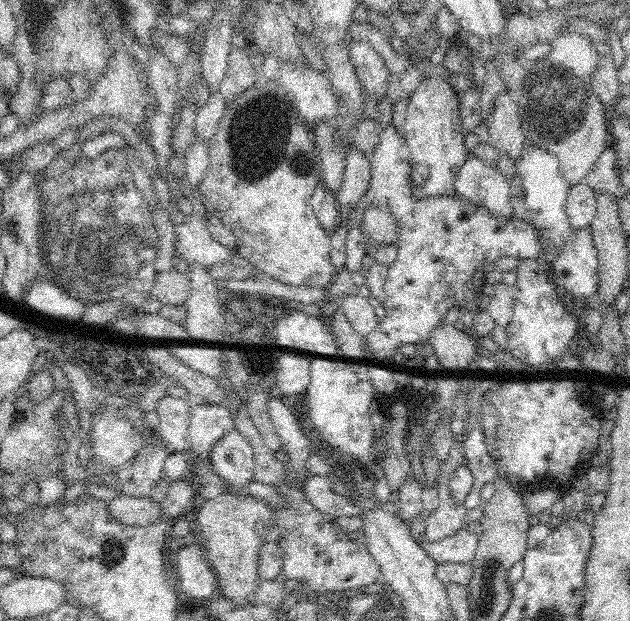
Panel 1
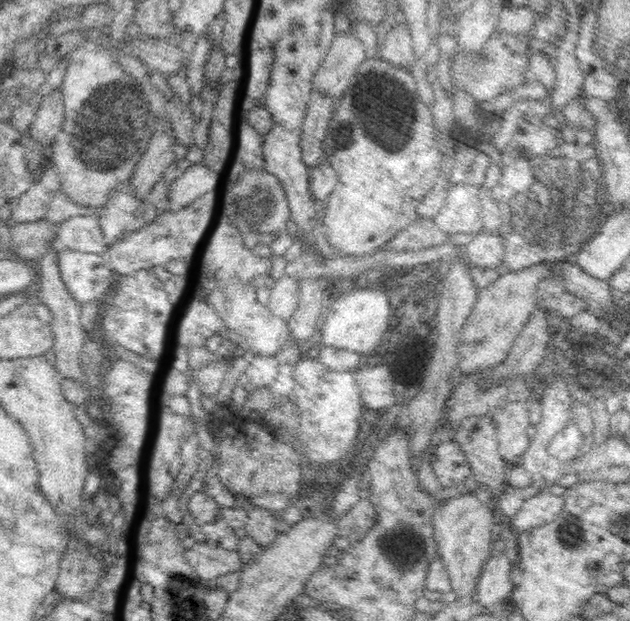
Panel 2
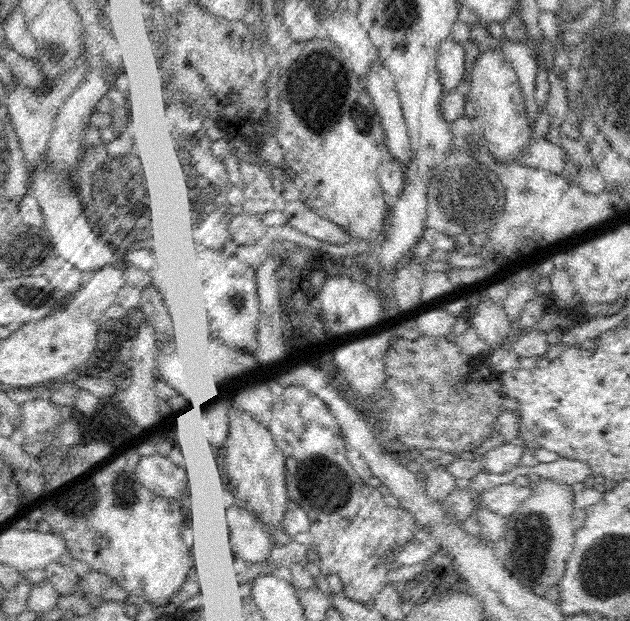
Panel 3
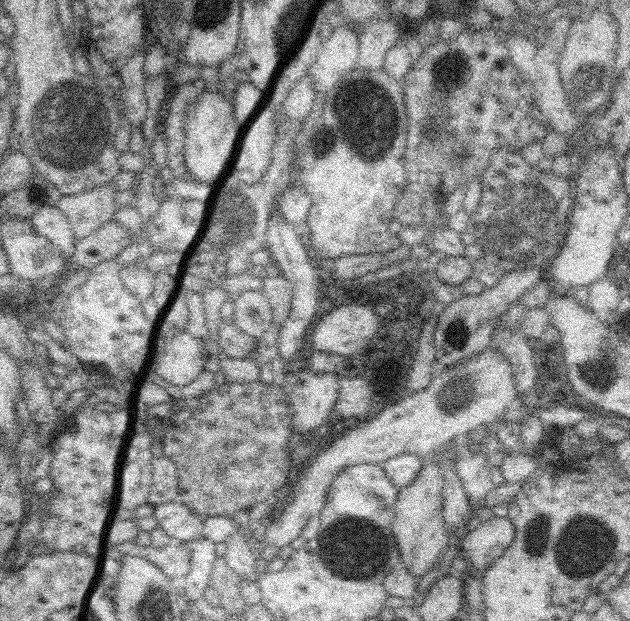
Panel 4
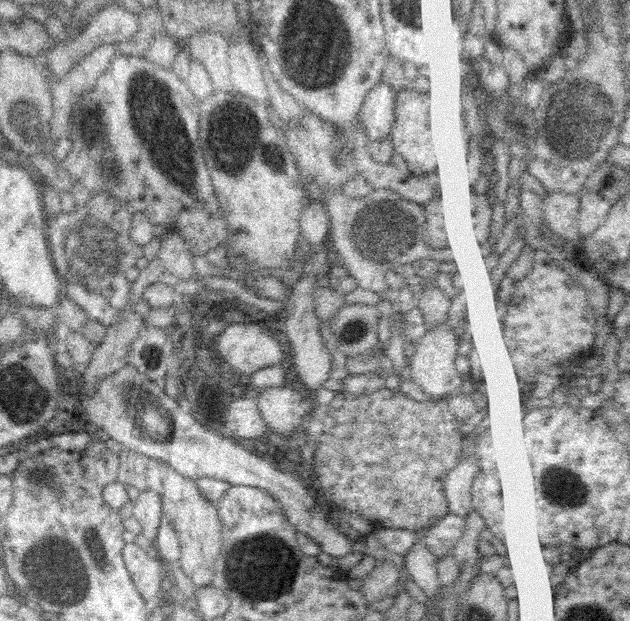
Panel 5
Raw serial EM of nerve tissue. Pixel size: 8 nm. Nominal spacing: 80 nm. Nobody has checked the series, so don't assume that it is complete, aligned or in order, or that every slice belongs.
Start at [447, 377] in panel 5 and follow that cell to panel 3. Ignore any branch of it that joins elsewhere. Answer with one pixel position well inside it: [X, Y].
[490, 320]

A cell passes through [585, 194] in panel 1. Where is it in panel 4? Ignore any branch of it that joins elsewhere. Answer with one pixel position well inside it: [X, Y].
[48, 221]

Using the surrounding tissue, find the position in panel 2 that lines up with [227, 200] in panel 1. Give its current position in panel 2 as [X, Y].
[421, 167]

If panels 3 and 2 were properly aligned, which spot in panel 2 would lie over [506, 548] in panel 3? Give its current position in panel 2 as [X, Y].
[207, 616]

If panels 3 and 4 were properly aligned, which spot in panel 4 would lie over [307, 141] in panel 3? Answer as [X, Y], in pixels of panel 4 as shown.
[383, 171]

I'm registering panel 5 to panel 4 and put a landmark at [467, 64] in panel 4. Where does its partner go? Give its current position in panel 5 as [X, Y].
[132, 87]

